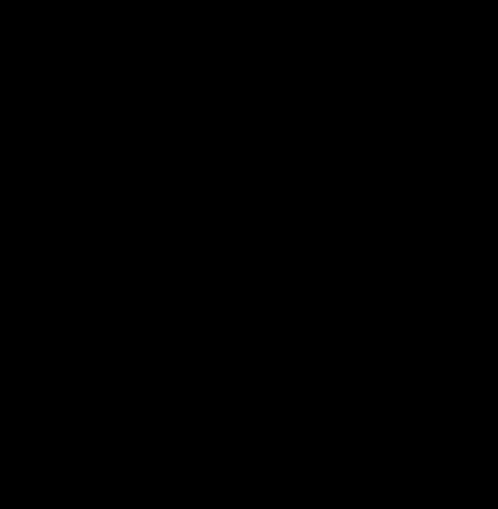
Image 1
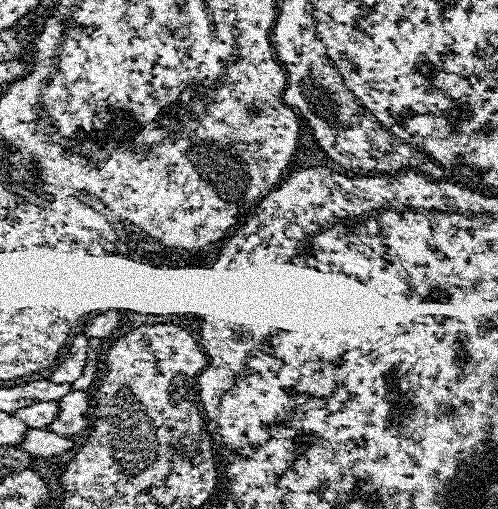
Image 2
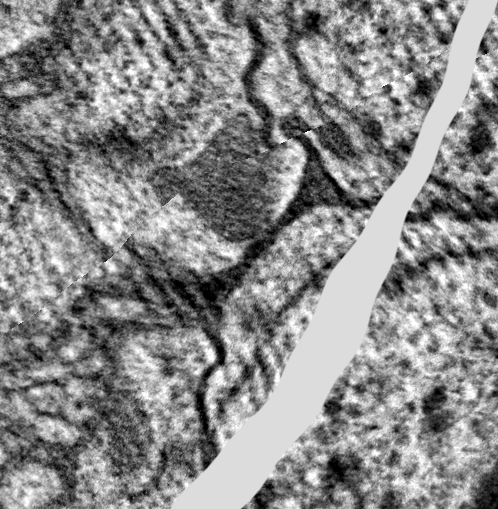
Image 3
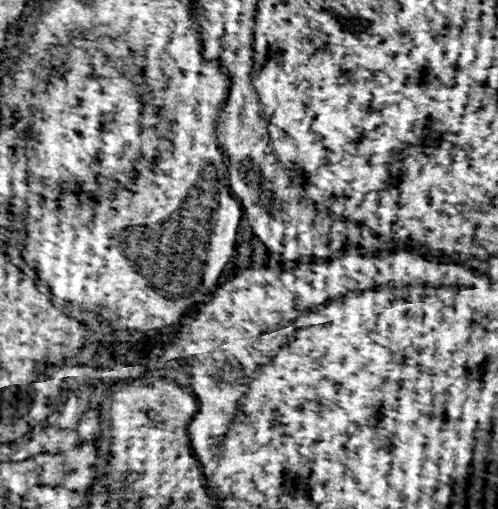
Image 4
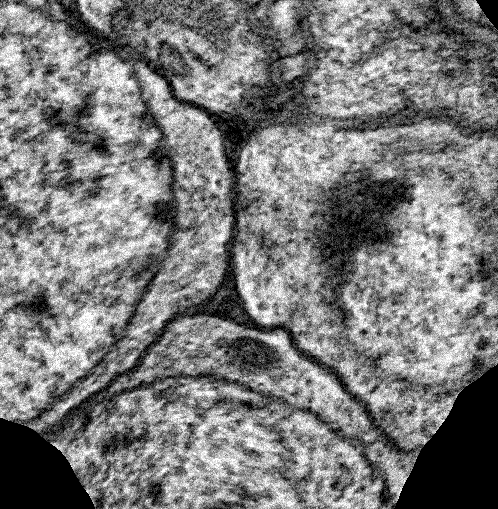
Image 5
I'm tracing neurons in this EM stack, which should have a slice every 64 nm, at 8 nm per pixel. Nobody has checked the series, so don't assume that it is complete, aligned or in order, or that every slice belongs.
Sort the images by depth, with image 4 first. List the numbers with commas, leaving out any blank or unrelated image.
4, 3, 2, 5

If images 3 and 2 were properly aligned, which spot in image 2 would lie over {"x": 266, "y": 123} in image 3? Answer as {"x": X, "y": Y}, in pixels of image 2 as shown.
{"x": 284, "y": 80}

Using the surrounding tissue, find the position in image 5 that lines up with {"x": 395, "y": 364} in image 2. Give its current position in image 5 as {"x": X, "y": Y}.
{"x": 30, "y": 234}

